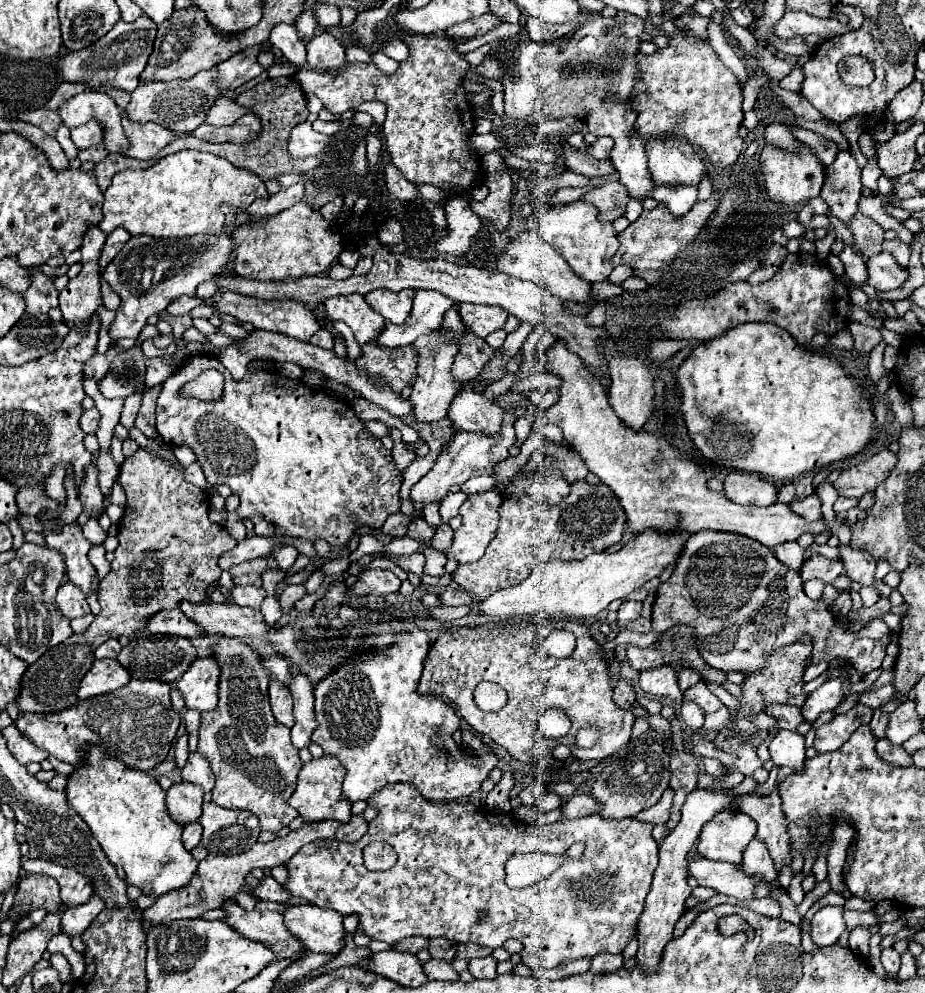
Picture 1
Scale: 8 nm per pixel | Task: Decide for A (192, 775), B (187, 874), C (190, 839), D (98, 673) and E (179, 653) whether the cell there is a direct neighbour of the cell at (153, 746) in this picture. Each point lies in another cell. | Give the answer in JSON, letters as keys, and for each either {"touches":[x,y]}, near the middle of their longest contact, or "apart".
{"A":"apart","B":{"touches":[111,757]},"C":"apart","D":{"touches":[105,693]},"E":{"touches":[150,678]}}

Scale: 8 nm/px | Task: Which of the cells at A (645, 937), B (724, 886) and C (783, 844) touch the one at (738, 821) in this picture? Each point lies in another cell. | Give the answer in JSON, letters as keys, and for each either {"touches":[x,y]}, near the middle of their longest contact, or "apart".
{"A":{"touches":[708,821]},"B":{"touches":[717,860]},"C":{"touches":[750,817]}}

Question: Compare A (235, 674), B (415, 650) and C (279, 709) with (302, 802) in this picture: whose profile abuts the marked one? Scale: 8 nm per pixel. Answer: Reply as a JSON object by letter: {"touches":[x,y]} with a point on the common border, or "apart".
{"A":{"touches":[293,792]},"B":{"touches":[343,776]},"C":"apart"}

